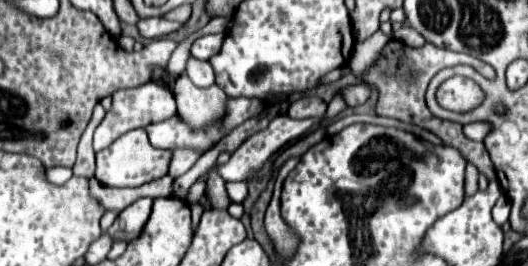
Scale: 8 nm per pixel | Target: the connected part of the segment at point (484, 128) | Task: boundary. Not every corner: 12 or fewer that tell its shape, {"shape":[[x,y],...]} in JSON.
{"shape":[[475,121],[463,127],[465,135],[473,141],[483,141],[493,125]]}

